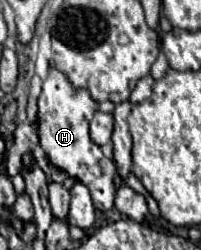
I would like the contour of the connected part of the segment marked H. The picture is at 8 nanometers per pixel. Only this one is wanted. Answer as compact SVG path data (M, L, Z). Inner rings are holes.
M53 68L43 82L43 92L39 96L39 140L43 150L47 152L51 164L65 170L69 176L83 182L93 198L93 204L97 210L107 212L113 208L115 198L115 174L117 168L113 160L105 158L101 148L91 142L89 138L89 120L93 118L99 104L91 100L91 96L85 90L75 90L63 72Z

